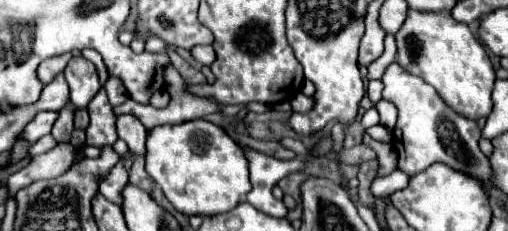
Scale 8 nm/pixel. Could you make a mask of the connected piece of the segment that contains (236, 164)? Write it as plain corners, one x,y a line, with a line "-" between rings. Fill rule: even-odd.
192,119
180,125
158,125
146,139
146,173
152,181
162,189
164,197
184,215
218,215
232,211
244,195
252,189
250,185
250,171
248,159
244,151
224,133
222,127
206,121
206,119

